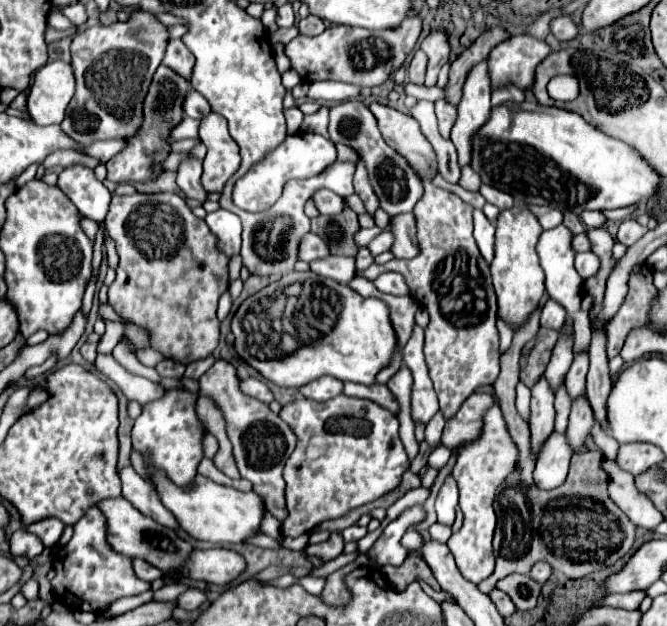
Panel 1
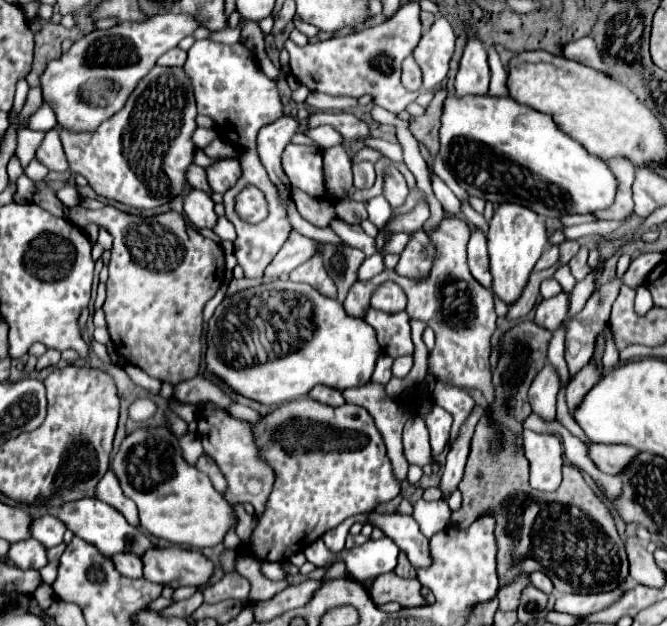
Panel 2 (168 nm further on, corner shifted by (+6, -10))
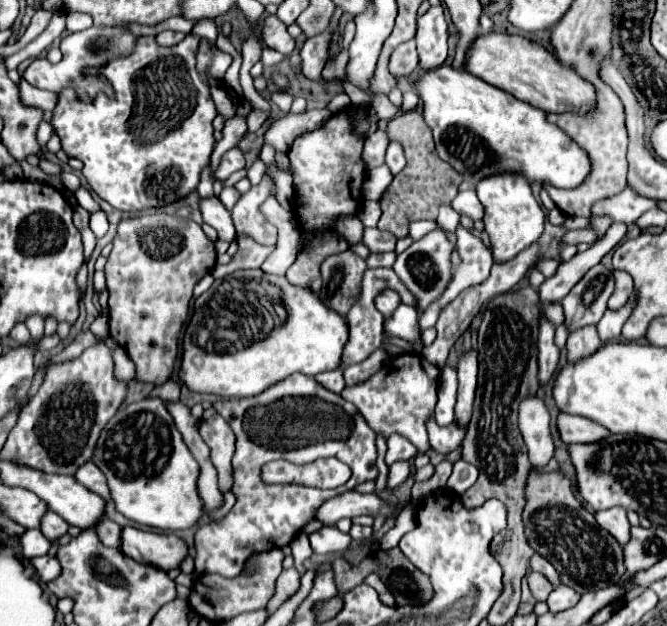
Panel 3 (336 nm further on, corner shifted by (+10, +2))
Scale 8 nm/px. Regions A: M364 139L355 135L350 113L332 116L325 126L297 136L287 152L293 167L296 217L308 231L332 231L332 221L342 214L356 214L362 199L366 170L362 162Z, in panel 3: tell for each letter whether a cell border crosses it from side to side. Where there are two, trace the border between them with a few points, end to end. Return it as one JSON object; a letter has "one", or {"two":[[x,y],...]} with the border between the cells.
{"A":"one"}

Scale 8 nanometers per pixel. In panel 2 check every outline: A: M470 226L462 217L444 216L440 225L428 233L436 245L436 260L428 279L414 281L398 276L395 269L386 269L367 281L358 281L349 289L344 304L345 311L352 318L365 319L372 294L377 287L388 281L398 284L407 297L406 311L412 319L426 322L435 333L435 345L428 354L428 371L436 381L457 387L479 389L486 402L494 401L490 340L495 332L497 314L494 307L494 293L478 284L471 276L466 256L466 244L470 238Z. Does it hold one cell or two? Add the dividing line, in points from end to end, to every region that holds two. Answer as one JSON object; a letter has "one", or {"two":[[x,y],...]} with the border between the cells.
{"A":"one"}

